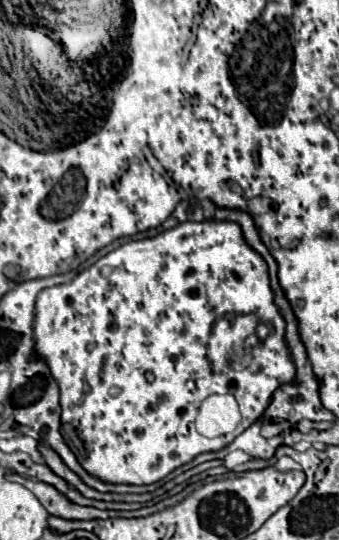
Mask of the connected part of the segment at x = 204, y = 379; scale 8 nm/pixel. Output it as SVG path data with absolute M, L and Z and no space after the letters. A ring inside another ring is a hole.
M187 221L183 225L177 225L175 229L159 233L157 237L129 241L121 245L109 255L101 257L89 269L81 271L73 281L55 285L51 289L43 289L37 297L33 329L35 329L35 351L39 357L43 357L49 363L51 375L55 377L61 389L61 409L63 409L61 419L77 427L77 435L81 437L89 453L83 467L91 475L107 483L133 483L133 485L157 483L163 477L167 477L175 467L191 461L199 453L223 449L239 433L243 433L247 425L259 419L259 413L267 409L267 401L271 399L271 393L279 385L295 377L295 365L291 365L287 345L283 341L283 317L279 317L279 309L275 309L275 303L271 297L267 265L263 265L263 259L253 249L247 249L247 245L243 245L243 235L239 233L239 225L231 225L229 221L201 221L201 223ZM211 393L231 393L237 399L241 417L243 417L233 433L227 433L215 439L207 439L199 435L195 429L195 415L197 415L199 403Z

